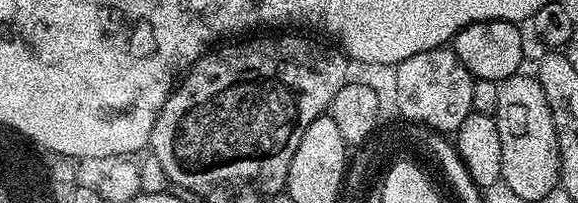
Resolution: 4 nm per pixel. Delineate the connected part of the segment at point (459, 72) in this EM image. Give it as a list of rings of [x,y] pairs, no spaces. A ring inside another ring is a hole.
[[[445,46],[434,50],[422,50],[422,54],[414,54],[414,58],[406,58],[401,64],[395,65],[396,72],[396,94],[394,93],[395,111],[413,125],[423,125],[428,129],[441,134],[454,134],[462,122],[473,112],[472,103],[474,102],[474,86],[476,80],[462,66],[460,59],[456,57],[451,47]]]

